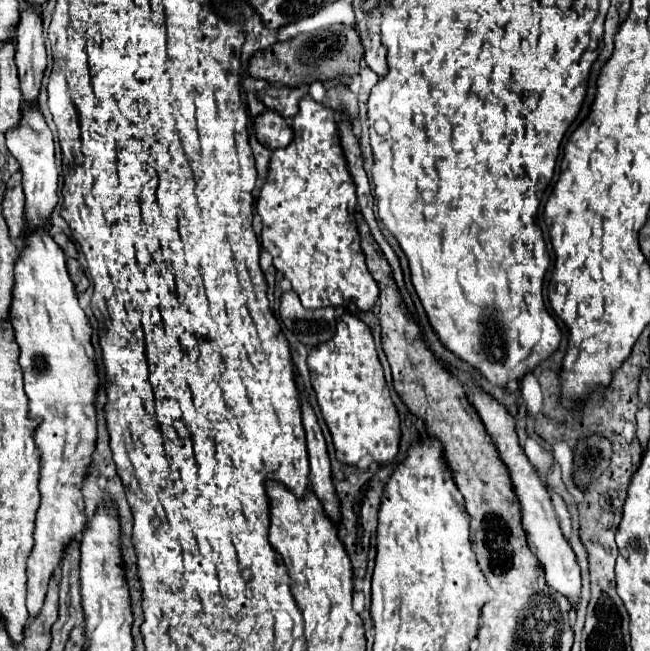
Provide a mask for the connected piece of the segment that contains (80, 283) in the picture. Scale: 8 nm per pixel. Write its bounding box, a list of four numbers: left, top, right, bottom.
[67,259,89,293]

